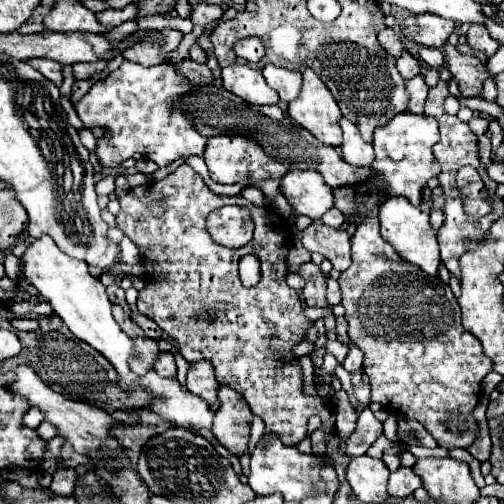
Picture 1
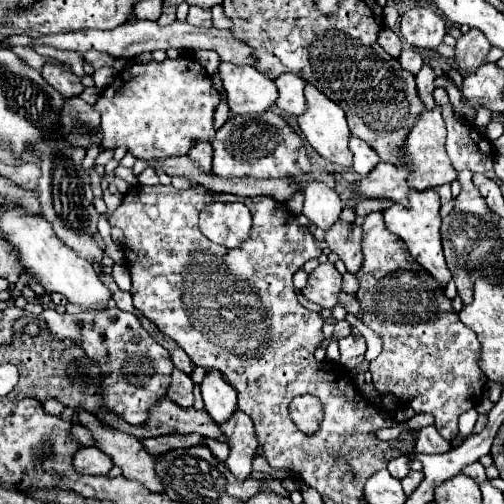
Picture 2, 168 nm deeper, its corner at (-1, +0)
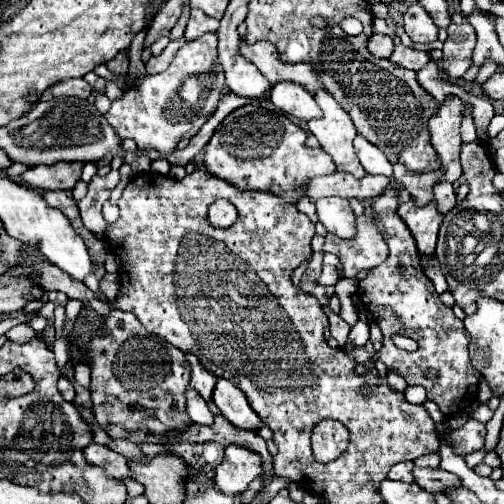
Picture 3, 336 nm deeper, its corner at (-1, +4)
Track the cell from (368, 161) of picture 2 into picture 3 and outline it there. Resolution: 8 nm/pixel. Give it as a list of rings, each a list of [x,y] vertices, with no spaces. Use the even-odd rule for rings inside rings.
[[[357,136],[353,144],[355,144],[355,152],[357,152],[363,168],[367,170],[367,174],[393,176],[391,162],[385,158],[385,154],[377,146],[373,146],[371,142],[367,142],[363,136]]]

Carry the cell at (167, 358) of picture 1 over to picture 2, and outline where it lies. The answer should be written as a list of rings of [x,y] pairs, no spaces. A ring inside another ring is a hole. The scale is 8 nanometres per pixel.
[[[175,368],[171,374],[171,384],[169,384],[167,396],[175,404],[179,404],[183,408],[191,408],[193,406],[193,382],[191,382],[191,378],[185,372]]]

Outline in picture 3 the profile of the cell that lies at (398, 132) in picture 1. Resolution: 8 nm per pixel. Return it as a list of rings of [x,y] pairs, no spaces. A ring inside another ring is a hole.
[[[447,96],[445,102],[439,108],[439,114],[435,114],[429,120],[431,128],[431,144],[435,146],[441,168],[445,168],[445,176],[441,180],[445,182],[457,182],[461,178],[461,120],[463,120],[463,108],[465,102],[457,96]]]

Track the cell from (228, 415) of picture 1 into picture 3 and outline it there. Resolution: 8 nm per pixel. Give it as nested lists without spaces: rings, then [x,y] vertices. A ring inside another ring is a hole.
[[[227,446],[223,462],[215,468],[215,484],[225,494],[241,494],[261,474],[261,456],[243,446]]]

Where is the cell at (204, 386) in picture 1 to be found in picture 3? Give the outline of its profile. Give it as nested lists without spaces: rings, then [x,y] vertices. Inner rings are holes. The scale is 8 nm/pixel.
[[[219,378],[217,380],[217,388],[213,392],[213,402],[217,404],[217,408],[223,412],[223,416],[237,428],[243,430],[259,430],[263,428],[261,418],[253,412],[253,408],[249,406],[245,394],[229,380]]]

